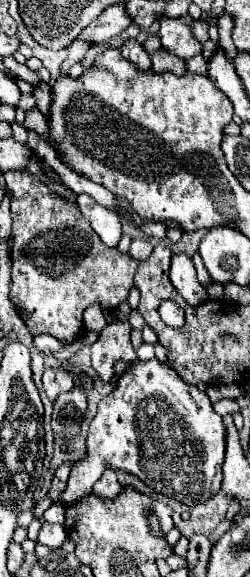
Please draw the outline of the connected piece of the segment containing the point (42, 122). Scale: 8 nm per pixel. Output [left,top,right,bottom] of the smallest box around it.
[23,107,49,139]

